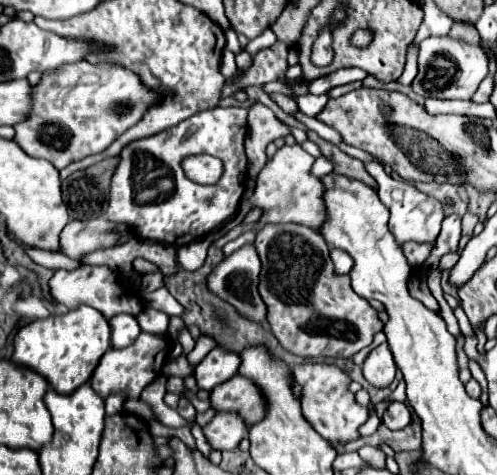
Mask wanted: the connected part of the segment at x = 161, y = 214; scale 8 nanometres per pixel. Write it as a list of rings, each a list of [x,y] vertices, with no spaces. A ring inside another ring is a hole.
[[[213,107],[201,113],[195,113],[193,117],[181,121],[173,129],[165,129],[153,137],[145,137],[139,141],[129,143],[121,151],[121,161],[115,169],[113,181],[111,181],[111,197],[109,197],[109,209],[107,219],[115,223],[125,223],[143,239],[159,241],[173,247],[189,245],[191,241],[199,239],[203,233],[213,231],[221,221],[227,221],[241,201],[241,195],[245,191],[245,177],[247,177],[247,155],[243,151],[243,139],[247,135],[247,109],[241,107]],[[197,153],[215,155],[223,161],[223,175],[219,183],[215,185],[197,185],[189,181],[183,175],[181,159]]]

